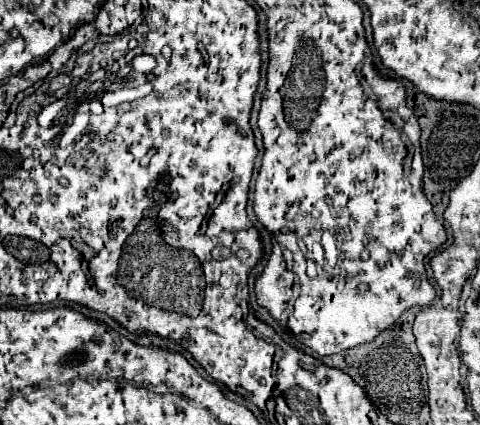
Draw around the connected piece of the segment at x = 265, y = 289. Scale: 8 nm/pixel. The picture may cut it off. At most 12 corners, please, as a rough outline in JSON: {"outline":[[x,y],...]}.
{"outline":[[270,255],[254,281],[256,301],[274,321],[292,297],[292,271]]}

